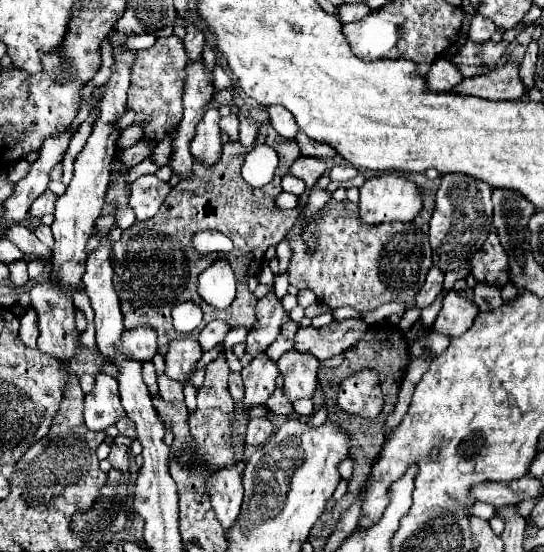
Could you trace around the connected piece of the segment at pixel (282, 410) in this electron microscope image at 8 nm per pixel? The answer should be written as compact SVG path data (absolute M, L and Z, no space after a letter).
M277 383L277 387L275 387L273 395L271 395L271 397L269 397L269 401L267 401L267 407L269 407L273 413L277 413L277 415L289 415L289 413L293 411L293 409L291 409L289 399L285 399L283 385L281 385L281 383Z

